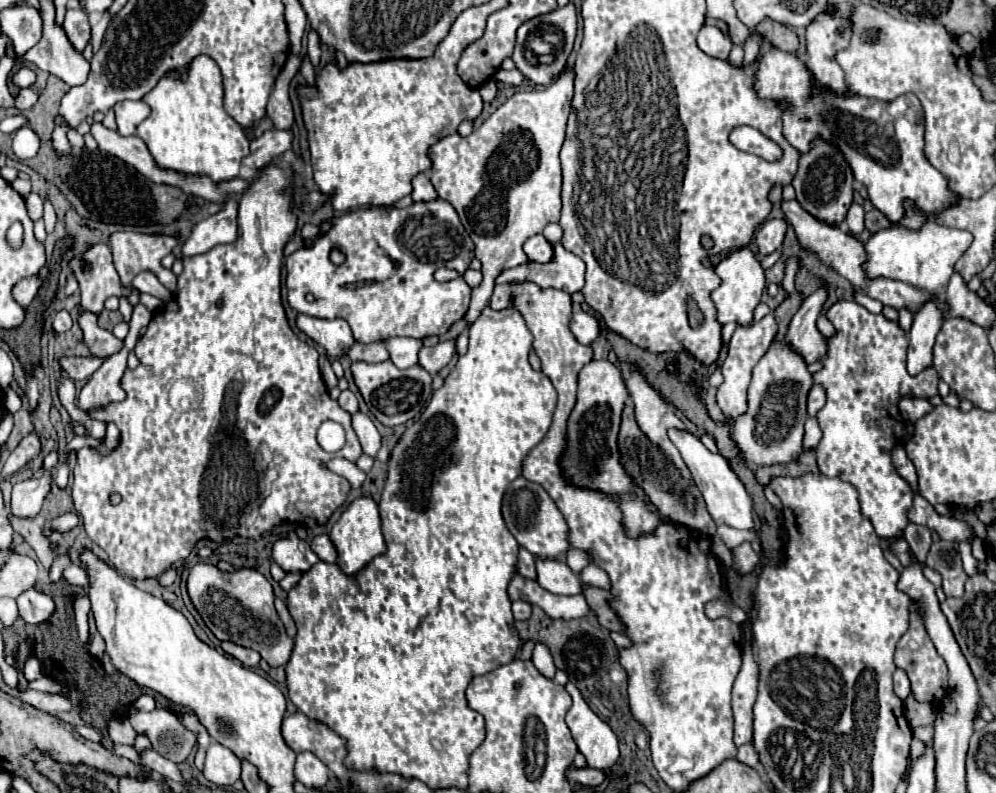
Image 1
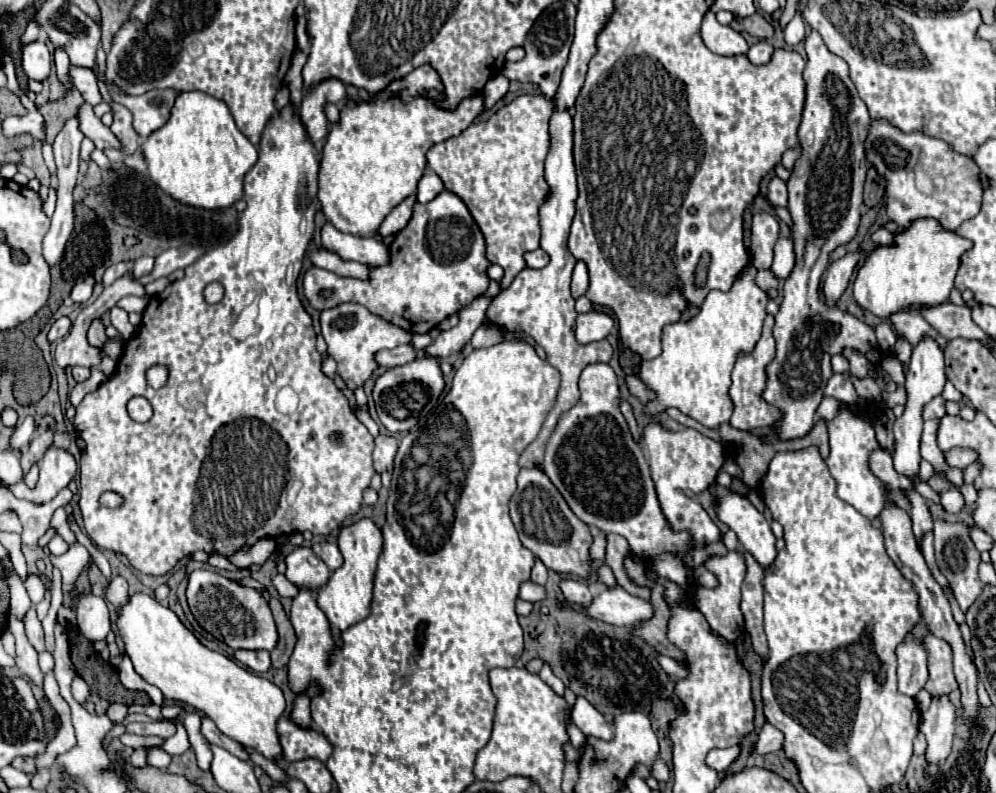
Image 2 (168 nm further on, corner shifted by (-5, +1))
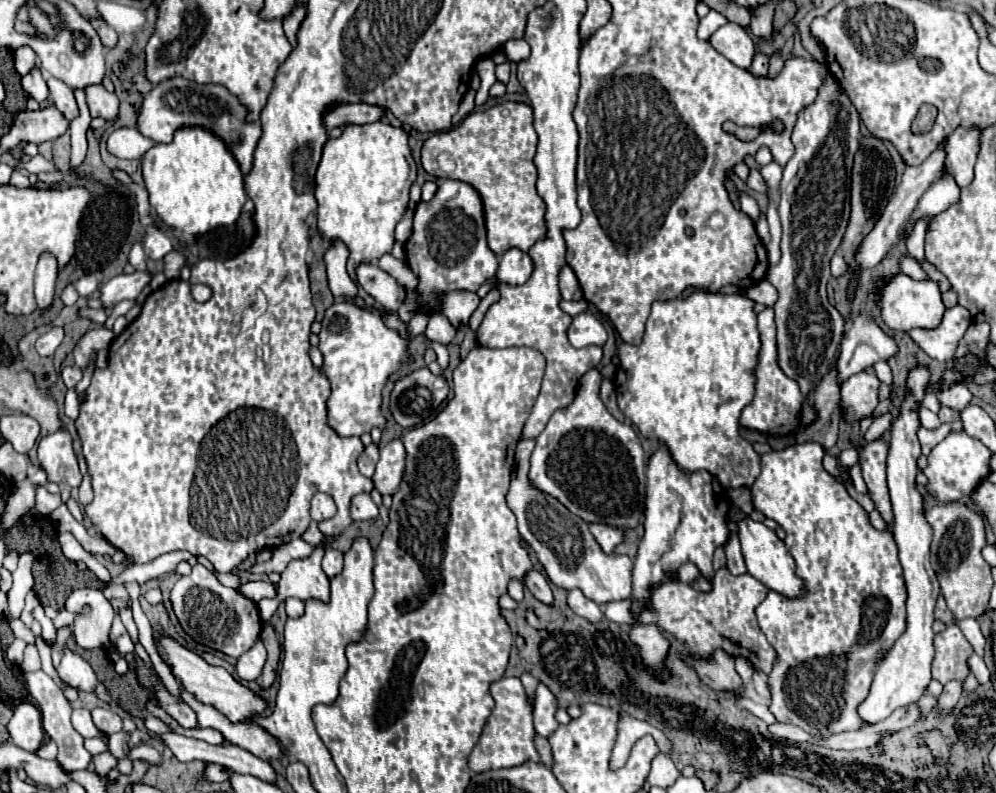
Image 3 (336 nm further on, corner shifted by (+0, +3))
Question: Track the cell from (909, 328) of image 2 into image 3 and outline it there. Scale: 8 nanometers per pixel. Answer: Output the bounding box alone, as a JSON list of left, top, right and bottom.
[908,305,970,361]

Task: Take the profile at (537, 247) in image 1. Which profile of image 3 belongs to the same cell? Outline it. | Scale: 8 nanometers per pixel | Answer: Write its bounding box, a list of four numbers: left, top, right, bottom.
[498,249,534,285]

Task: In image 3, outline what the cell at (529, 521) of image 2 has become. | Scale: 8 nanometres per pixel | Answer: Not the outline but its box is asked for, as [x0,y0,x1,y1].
[506,439,634,605]

